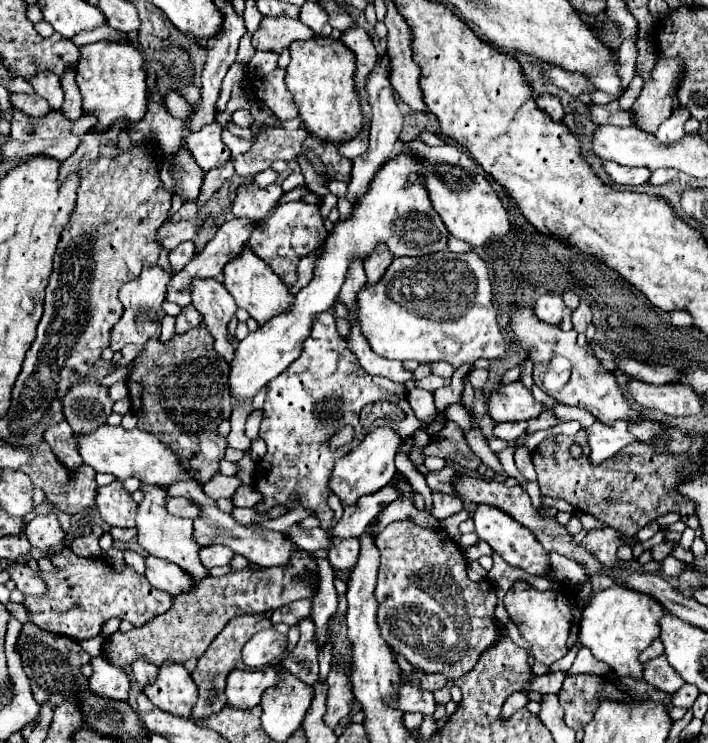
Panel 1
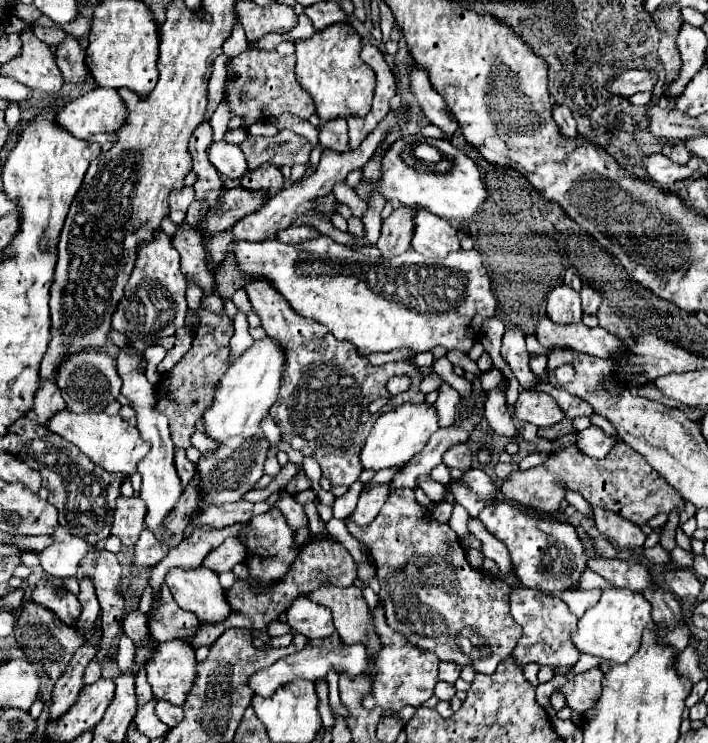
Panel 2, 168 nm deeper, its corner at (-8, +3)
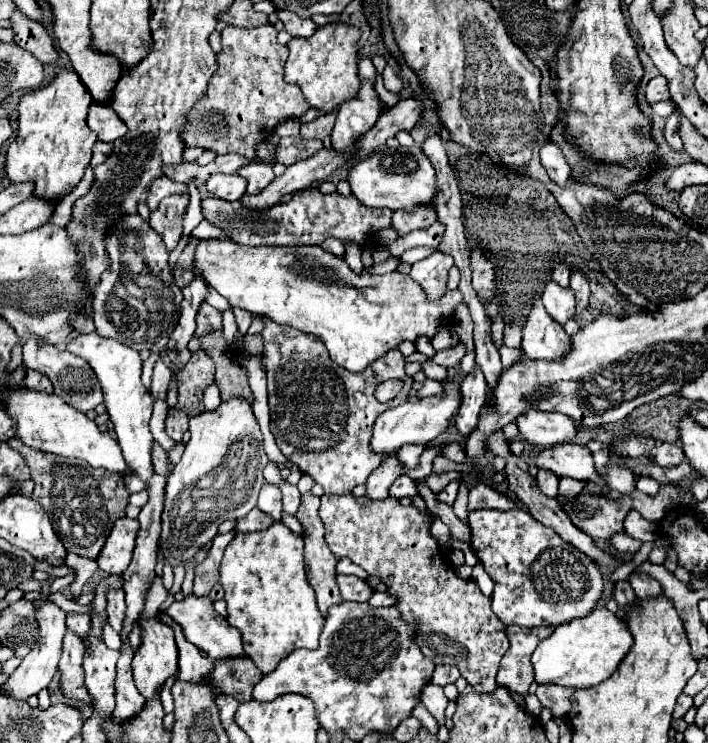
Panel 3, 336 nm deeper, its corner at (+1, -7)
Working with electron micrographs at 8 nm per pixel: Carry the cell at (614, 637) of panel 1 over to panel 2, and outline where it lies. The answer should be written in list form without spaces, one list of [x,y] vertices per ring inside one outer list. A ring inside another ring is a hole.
[[[618,587],[602,589],[600,601],[594,607],[590,607],[578,621],[578,631],[572,633],[572,643],[578,647],[580,653],[596,655],[614,663],[624,663],[638,651],[642,633],[646,629],[656,629],[656,623],[652,621],[650,613],[652,605],[648,605],[648,599],[642,593]]]

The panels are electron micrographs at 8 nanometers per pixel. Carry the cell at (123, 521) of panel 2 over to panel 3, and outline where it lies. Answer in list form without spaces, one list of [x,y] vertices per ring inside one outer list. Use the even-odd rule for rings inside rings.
[[[121,517],[115,521],[111,535],[107,537],[105,547],[97,555],[97,565],[103,573],[107,575],[119,575],[123,573],[133,557],[133,547],[135,547],[135,537],[139,531],[139,521]]]

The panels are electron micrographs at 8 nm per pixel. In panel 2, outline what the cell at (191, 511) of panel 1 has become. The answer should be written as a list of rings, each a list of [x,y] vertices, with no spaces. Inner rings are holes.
[[[236,501],[236,503],[224,503],[224,505],[208,505],[204,513],[198,513],[192,521],[192,527],[196,525],[212,525],[212,527],[224,527],[224,525],[234,525],[234,523],[244,523],[250,521],[256,513],[266,513],[270,509],[268,503],[256,503],[250,501]]]

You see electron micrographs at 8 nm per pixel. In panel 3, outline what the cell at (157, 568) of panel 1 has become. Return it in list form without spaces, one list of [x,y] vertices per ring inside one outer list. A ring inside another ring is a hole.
[[[185,597],[183,601],[175,601],[169,609],[167,609],[167,615],[181,625],[183,629],[183,635],[187,637],[187,641],[191,641],[195,647],[203,649],[207,653],[207,657],[211,661],[223,661],[223,659],[229,659],[229,657],[243,657],[245,651],[243,651],[243,645],[241,645],[241,635],[239,635],[239,629],[231,627],[225,619],[221,619],[215,609],[213,609],[213,603],[209,597]]]

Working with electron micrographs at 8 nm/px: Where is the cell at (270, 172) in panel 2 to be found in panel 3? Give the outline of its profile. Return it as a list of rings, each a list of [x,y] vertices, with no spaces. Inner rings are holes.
[[[251,163],[247,167],[241,167],[237,171],[237,175],[247,179],[247,183],[249,183],[247,193],[251,193],[251,195],[257,195],[259,191],[263,191],[275,179],[273,165],[269,165],[269,163]]]

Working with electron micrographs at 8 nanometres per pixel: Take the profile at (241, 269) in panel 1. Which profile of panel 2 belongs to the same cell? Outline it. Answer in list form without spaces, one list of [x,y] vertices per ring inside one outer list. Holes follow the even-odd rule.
[[[246,281],[244,289],[266,333],[276,337],[286,349],[286,371],[280,397],[270,411],[270,417],[282,433],[282,441],[304,457],[314,457],[322,469],[322,477],[326,477],[332,487],[350,487],[362,473],[358,455],[378,417],[368,413],[368,405],[378,397],[388,397],[390,407],[426,401],[418,389],[422,377],[416,373],[416,365],[410,361],[386,363],[380,367],[370,365],[366,357],[356,353],[352,343],[338,341],[318,321],[300,317],[268,281]],[[398,375],[410,377],[410,389],[392,395],[386,383]]]

